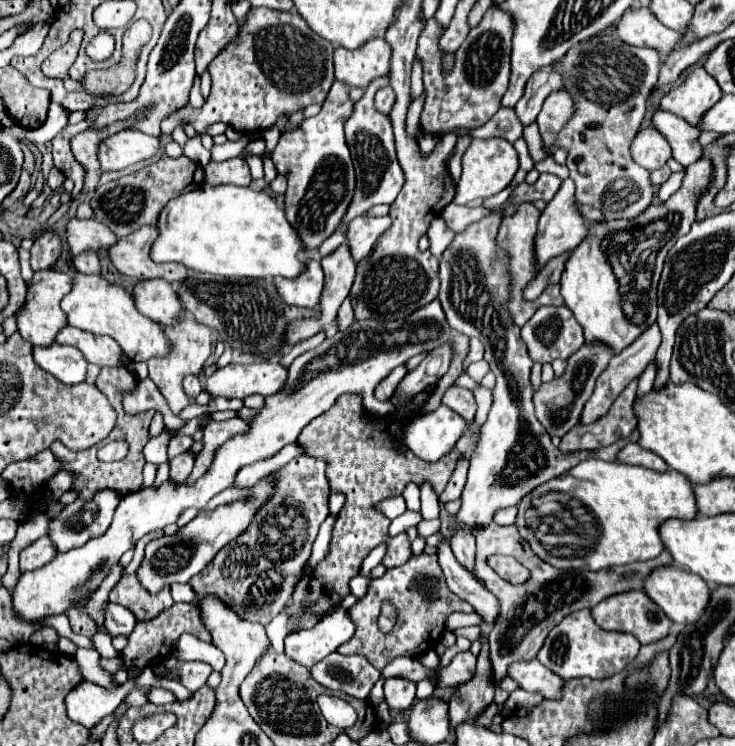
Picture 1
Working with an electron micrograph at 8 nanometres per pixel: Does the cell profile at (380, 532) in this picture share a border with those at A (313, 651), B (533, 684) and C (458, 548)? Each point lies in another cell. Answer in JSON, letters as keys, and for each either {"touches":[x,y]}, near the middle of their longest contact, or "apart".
{"A":{"touches":[318,620]},"B":"apart","C":"apart"}

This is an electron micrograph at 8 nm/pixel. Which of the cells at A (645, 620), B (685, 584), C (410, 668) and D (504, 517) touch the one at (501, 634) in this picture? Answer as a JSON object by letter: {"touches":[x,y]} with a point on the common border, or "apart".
{"A":{"touches":[615,594]},"B":{"touches":[650,572]},"C":"apart","D":{"touches":[502,524]}}

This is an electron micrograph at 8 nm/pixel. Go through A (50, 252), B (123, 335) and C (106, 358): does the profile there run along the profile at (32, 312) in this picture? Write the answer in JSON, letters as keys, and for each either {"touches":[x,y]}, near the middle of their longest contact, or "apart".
{"A":{"touches":[42,270]},"B":{"touches":[62,298]},"C":{"touches":[58,331]}}

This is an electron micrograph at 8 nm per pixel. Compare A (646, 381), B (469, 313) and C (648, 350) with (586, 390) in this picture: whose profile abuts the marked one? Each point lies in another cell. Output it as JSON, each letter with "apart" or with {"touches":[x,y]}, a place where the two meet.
{"A":"apart","B":{"touches":[536,416]},"C":{"touches":[593,390]}}

